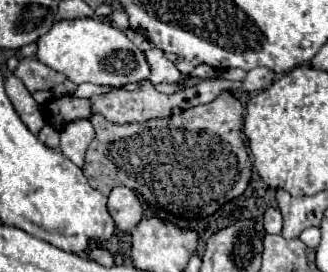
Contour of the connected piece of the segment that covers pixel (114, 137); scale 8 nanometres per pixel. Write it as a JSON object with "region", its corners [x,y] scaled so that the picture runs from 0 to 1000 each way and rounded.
{"region":[[[680,335],[631,386],[576,393],[503,438],[363,460],[326,445],[314,423],[284,423],[277,452],[290,467],[290,511],[265,548],[253,636],[271,680],[314,717],[332,717],[332,702],[357,680],[381,680],[405,702],[424,702],[460,761],[509,768],[558,805],[601,805],[649,790],[674,754],[729,724],[759,680],[771,607],[759,592],[753,540],[735,511],[741,386],[698,335]]]}

